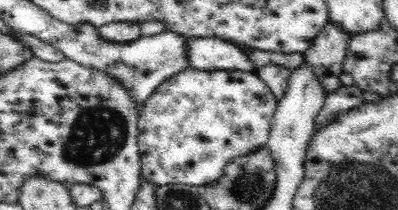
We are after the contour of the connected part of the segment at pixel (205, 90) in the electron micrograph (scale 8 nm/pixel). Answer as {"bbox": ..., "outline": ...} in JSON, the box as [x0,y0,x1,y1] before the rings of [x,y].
{"bbox":[137,67,277,187],"outline":[[[189,67],[161,83],[142,108],[137,126],[144,179],[156,187],[174,183],[207,187],[224,175],[232,160],[266,147],[277,101],[268,86],[252,72],[200,71]]]}

